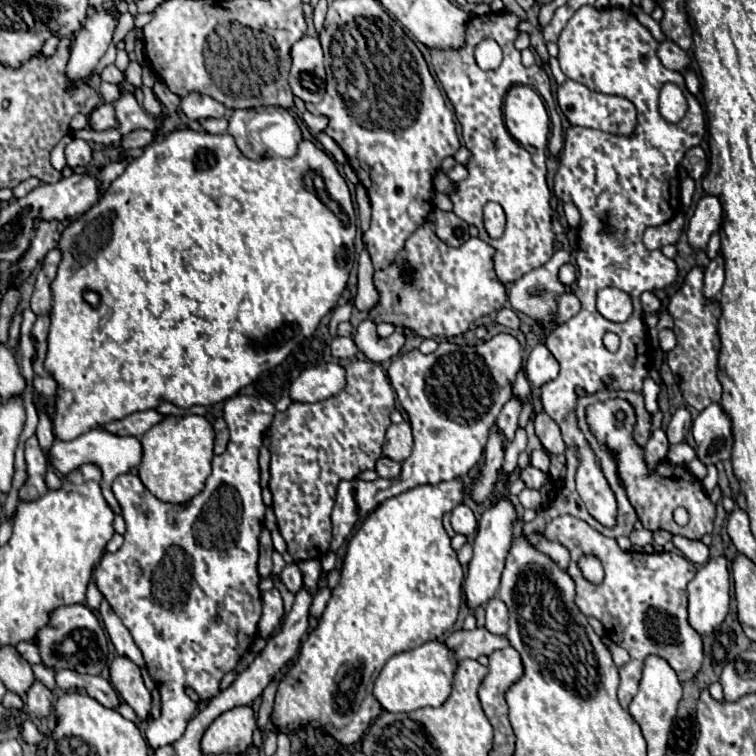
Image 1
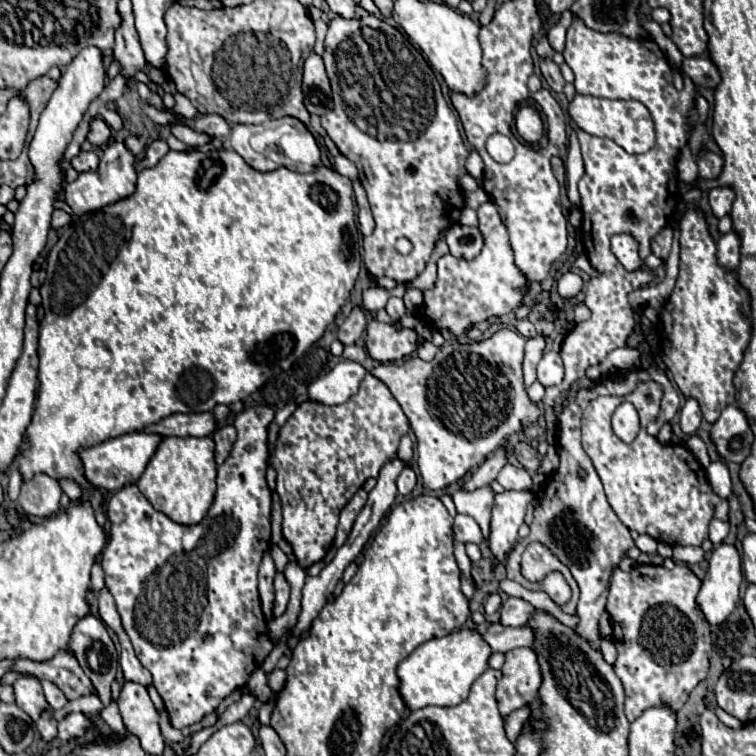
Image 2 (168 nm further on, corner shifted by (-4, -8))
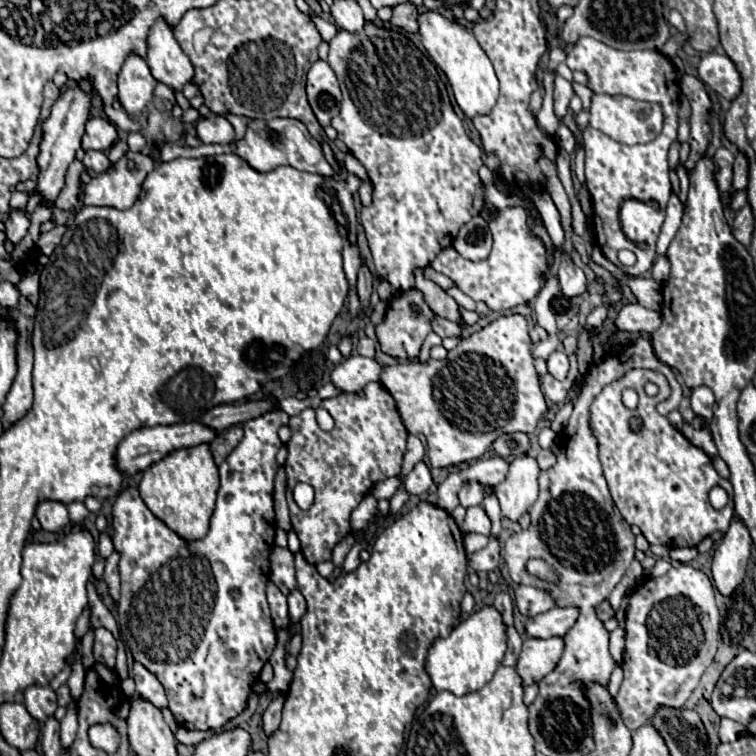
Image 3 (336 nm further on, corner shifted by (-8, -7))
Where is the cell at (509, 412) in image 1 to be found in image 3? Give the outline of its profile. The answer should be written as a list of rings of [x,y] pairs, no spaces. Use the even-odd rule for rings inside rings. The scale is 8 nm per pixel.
[[[464,482],[464,486],[460,488],[458,492],[458,498],[460,498],[460,504],[464,508],[470,508],[470,506],[478,506],[482,504],[482,498],[484,498],[484,484],[482,482]]]

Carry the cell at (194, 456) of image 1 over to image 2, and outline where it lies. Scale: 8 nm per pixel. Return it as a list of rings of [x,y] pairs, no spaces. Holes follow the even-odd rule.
[[[164,437],[136,485],[152,507],[172,521],[180,525],[200,523],[216,493],[214,441],[210,437]]]

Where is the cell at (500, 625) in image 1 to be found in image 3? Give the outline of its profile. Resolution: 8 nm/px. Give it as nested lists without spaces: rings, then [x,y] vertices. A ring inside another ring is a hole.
[[[522,584],[516,586],[514,600],[516,600],[516,608],[526,618],[532,618],[536,614],[542,614],[554,608],[554,600],[550,598],[550,594],[546,590],[538,590],[532,586],[522,586]]]

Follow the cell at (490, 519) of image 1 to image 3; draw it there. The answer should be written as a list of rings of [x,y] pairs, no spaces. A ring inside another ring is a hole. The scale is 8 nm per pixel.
[[[520,456],[510,462],[508,478],[496,486],[502,518],[518,522],[520,516],[536,502],[538,474],[540,468],[532,456]]]

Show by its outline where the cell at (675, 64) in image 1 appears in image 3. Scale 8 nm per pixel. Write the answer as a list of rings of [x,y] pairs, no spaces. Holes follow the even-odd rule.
[[[704,54],[698,64],[698,78],[726,100],[740,94],[740,74],[726,54]]]

